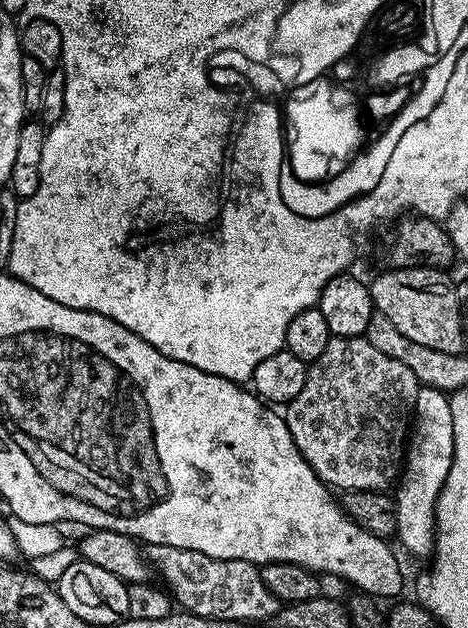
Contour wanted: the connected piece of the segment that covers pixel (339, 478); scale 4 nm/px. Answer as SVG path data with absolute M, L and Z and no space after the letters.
M364 336L360 338L330 337L327 348L323 351L323 356L319 356L319 360L308 363L307 380L303 384L303 392L299 392L299 396L295 396L295 400L288 402L284 407L283 417L291 432L291 440L295 444L295 448L299 448L303 460L307 460L309 467L321 477L326 486L330 488L338 486L341 492L350 490L380 490L385 492L390 489L389 485L392 487L398 481L407 457L407 439L411 434L411 415L418 389L419 383L415 372L411 372L411 368L407 368L407 364L401 363L400 360L394 360L393 357L386 356L383 352L378 352Z

